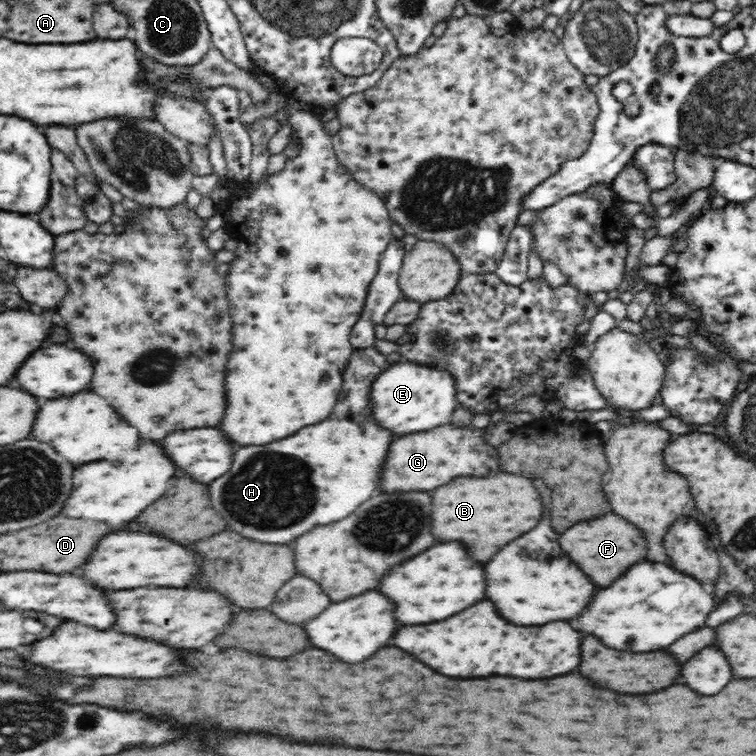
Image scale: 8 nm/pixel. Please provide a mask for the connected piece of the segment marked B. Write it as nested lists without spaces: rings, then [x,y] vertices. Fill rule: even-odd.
[[[500,474],[494,478],[456,478],[438,490],[434,496],[434,536],[438,540],[464,542],[476,560],[488,562],[508,542],[520,538],[540,524],[544,502],[532,482],[524,476]]]

